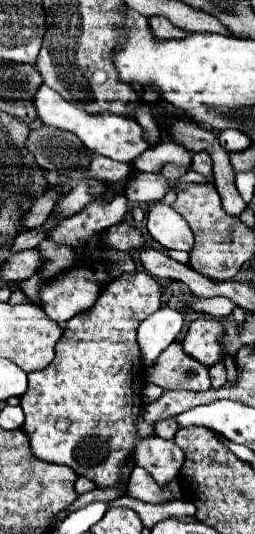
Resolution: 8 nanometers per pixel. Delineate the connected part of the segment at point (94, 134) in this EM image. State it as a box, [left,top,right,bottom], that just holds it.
[32,84,150,160]

